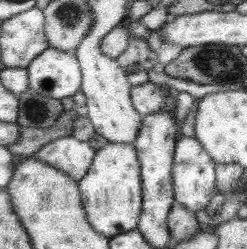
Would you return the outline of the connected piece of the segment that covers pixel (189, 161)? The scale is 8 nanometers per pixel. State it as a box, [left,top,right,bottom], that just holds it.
[174,136,216,212]

